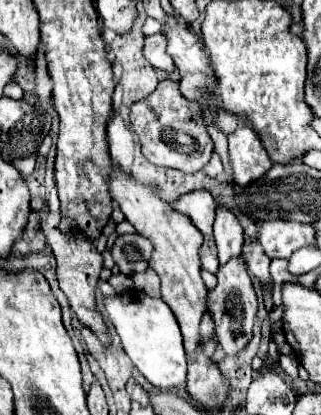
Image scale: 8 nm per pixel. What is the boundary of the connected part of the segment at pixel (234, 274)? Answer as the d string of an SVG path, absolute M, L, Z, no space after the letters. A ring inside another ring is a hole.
M235 258L227 262L227 266L221 266L217 272L217 286L209 290L209 312L215 322L215 334L217 342L223 348L225 354L233 356L241 352L253 338L253 322L257 314L257 296L253 290L253 282L245 270L245 262L241 258Z

